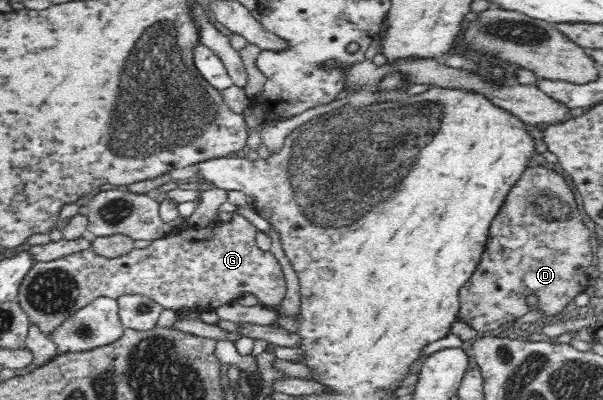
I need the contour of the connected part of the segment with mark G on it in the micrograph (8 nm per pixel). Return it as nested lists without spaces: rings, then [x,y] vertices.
[[[233,212],[233,219],[231,222],[215,222],[206,228],[197,229],[189,227],[187,229],[174,230],[173,233],[161,238],[159,240],[154,240],[151,246],[143,249],[133,249],[130,250],[127,254],[119,257],[101,257],[97,253],[93,252],[90,248],[81,252],[75,252],[69,254],[70,256],[65,256],[64,258],[59,258],[58,260],[53,260],[50,262],[37,262],[33,264],[31,271],[25,276],[25,279],[21,283],[21,286],[18,290],[17,301],[20,304],[20,307],[23,309],[23,312],[26,312],[29,317],[30,324],[36,324],[37,328],[43,333],[46,337],[49,338],[50,335],[54,334],[54,331],[57,331],[57,326],[61,322],[65,322],[69,316],[73,316],[77,310],[85,308],[87,304],[91,304],[93,300],[100,296],[113,297],[115,300],[118,296],[124,294],[141,294],[147,295],[153,299],[153,301],[161,304],[164,308],[171,308],[176,312],[179,311],[192,311],[192,310],[214,310],[218,306],[229,305],[230,303],[235,302],[238,298],[241,298],[243,294],[253,294],[257,298],[257,302],[263,307],[268,308],[277,308],[277,305],[283,300],[285,296],[285,279],[282,272],[282,268],[279,265],[279,262],[275,259],[275,256],[267,250],[261,250],[257,247],[256,244],[256,235],[258,234],[257,228],[245,219],[241,214],[236,214]]]

